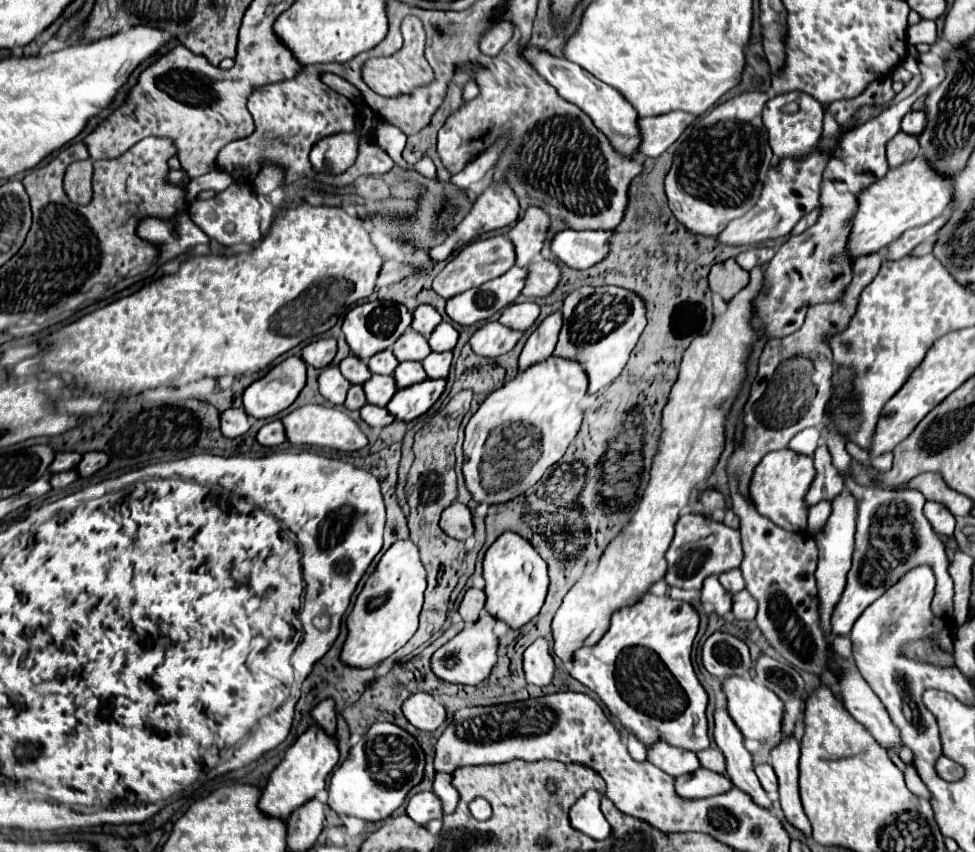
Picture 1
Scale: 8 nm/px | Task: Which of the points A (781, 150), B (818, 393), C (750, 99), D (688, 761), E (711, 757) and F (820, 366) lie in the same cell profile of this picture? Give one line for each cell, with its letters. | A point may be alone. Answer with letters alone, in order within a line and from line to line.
A
B F
C
D
E

